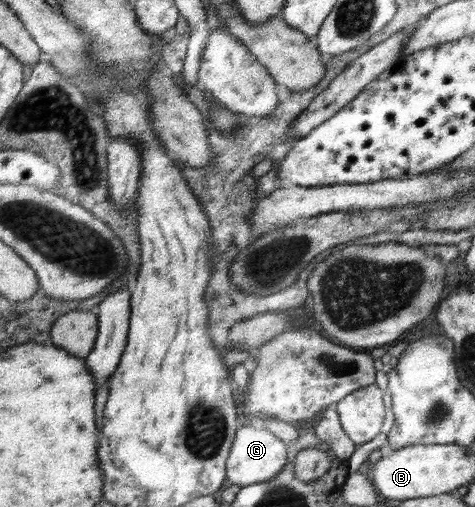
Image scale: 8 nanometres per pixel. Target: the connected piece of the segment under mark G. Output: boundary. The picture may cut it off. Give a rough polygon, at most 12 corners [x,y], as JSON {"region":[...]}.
{"region":[[252,424],[238,430],[227,461],[230,484],[272,480],[288,444]]}

